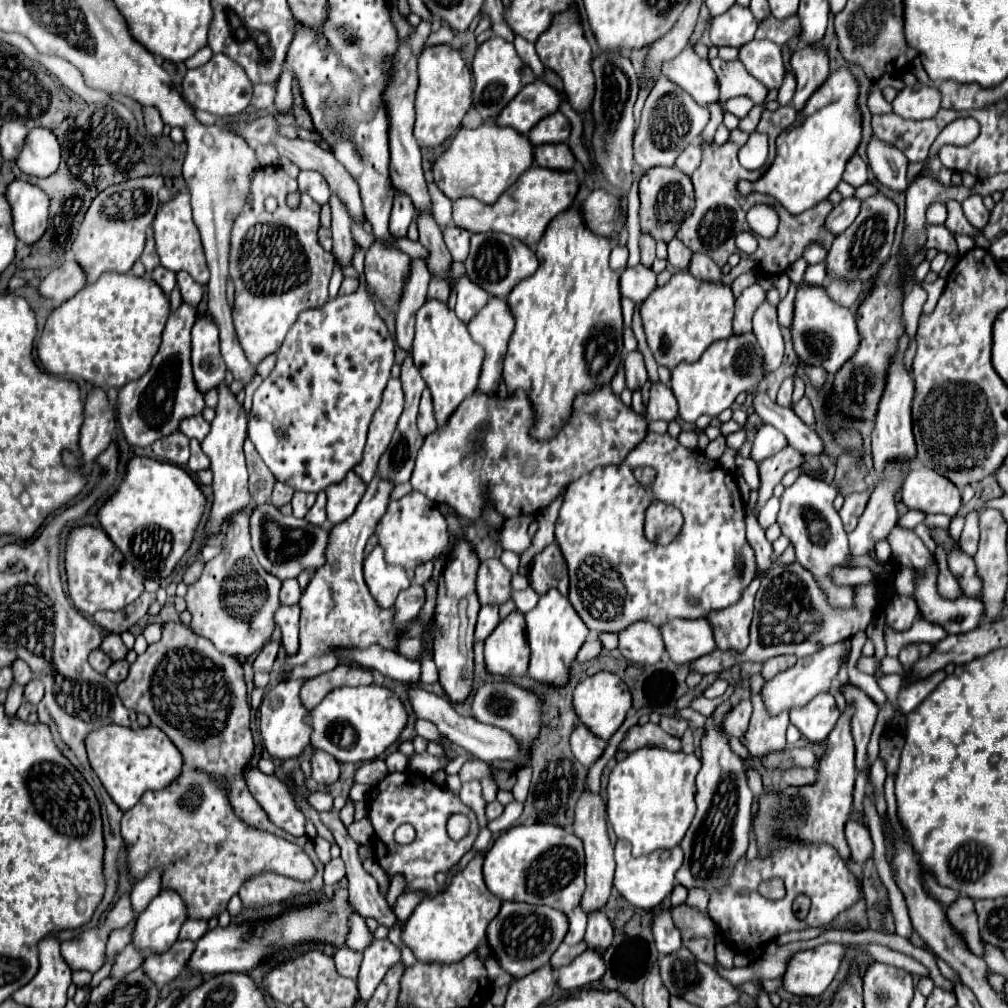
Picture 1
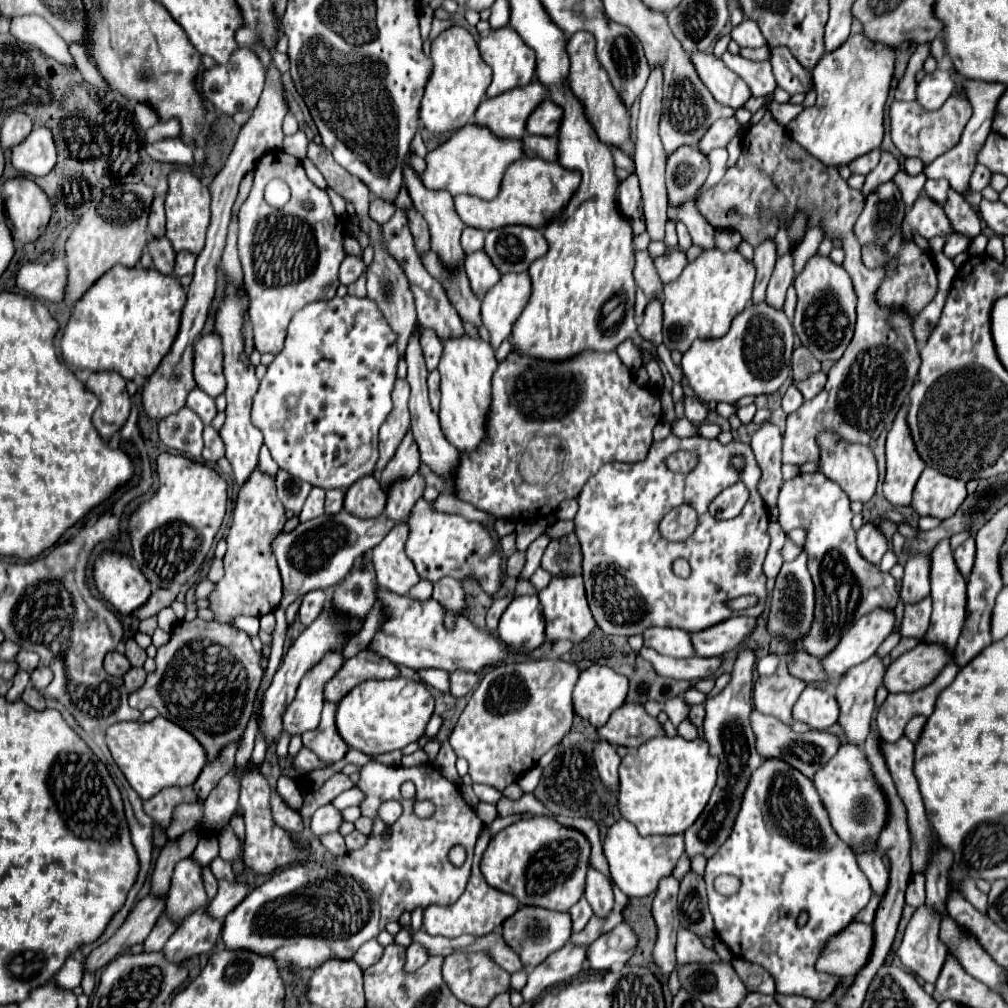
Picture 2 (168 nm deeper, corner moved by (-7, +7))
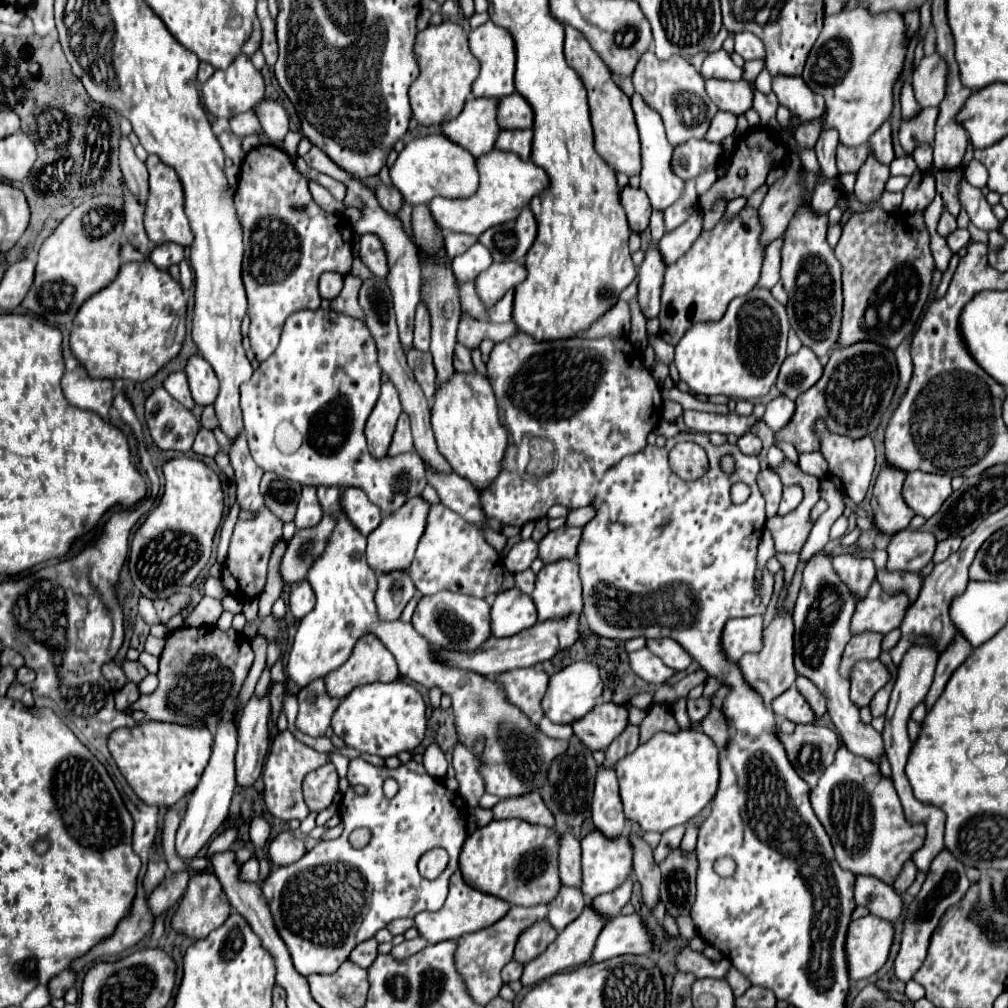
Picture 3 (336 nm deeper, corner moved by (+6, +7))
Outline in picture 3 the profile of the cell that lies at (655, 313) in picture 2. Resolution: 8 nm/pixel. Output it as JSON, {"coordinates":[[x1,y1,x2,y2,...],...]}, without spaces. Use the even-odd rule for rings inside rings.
{"coordinates":[[650,243,646,257,638,269,638,301,646,319,652,319,660,313,660,293,664,285,666,263,656,243]]}

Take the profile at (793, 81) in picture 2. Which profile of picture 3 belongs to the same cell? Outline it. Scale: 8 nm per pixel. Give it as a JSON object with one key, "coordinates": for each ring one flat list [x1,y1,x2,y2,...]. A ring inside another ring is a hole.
{"coordinates":[[774,77,772,91,776,93,780,105,788,107,800,123,818,119,824,113,824,97,814,95,802,77]]}

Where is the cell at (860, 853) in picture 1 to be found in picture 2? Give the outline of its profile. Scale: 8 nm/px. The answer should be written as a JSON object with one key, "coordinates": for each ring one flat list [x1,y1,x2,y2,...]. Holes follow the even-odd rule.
{"coordinates":[[869,849,869,851,859,851,855,855,857,855,857,863,859,863,861,871,867,875,867,879,871,883,871,889,877,895,883,895,887,889,887,881,889,881,889,869,885,867,881,853]]}

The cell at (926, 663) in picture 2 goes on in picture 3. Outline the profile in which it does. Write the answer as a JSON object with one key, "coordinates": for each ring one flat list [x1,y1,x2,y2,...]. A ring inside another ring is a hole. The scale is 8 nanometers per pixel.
{"coordinates":[[858,661,850,669,850,699,856,707,866,707,874,693,890,681,888,669,876,661]]}

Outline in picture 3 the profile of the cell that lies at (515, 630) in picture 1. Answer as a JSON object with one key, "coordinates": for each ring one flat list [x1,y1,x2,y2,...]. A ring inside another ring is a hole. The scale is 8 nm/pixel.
{"coordinates":[[518,587,506,589,496,595,492,603,492,635,510,637,538,621,536,605,530,595,522,593]]}

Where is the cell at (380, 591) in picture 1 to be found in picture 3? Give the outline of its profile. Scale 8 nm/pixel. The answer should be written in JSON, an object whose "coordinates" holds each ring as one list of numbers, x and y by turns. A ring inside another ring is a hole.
{"coordinates":[[418,495,418,497,408,499,400,509,388,513,382,519,382,523,378,525,378,529,372,535,368,535,368,563,370,563,370,567,374,567,376,571,382,571,382,573,386,573,388,569,408,567,414,559,416,545,424,533,428,511,430,511,430,503,422,495]]}

